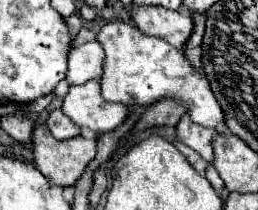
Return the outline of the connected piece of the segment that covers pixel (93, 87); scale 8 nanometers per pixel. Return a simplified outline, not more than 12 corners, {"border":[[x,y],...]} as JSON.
{"border":[[100,83],[70,85],[62,111],[78,127],[114,131],[128,107]]}

